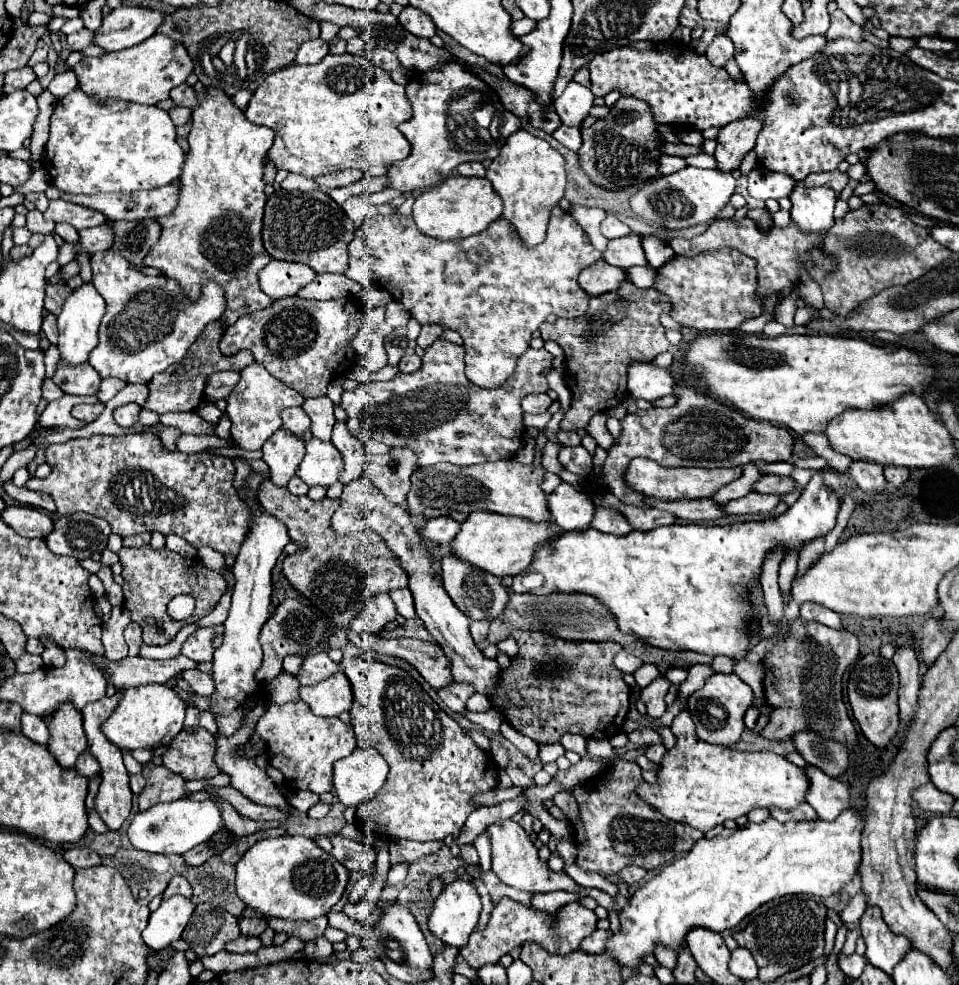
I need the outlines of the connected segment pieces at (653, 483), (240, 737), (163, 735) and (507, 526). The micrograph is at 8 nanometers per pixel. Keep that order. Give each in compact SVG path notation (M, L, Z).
M634 458L634 462L628 466L626 472L626 482L634 488L640 490L646 496L654 496L664 502L672 500L682 500L682 498L710 498L714 496L722 486L738 480L742 476L742 468L664 468L652 460L644 458Z
M240 730L236 738L220 738L216 736L218 752L216 762L220 762L220 770L230 774L232 786L240 790L246 798L260 806L274 806L288 814L294 812L294 808L288 804L288 800L280 794L280 790L274 786L266 770L260 770L250 758L236 758L234 750L248 742L248 738L254 734L254 730Z
M148 684L138 688L124 690L124 696L112 716L102 724L102 732L106 738L122 750L136 750L136 748L156 748L166 746L184 726L184 712L186 704L176 690L166 684Z
M472 512L462 524L462 530L450 542L450 552L488 574L506 578L522 574L530 566L536 546L548 542L552 536L556 536L552 524L534 524L516 516L500 516L492 512Z

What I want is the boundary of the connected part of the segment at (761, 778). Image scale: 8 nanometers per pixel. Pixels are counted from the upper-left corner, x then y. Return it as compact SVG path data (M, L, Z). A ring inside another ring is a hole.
M684 708L672 722L672 732L678 740L678 744L668 750L666 758L660 762L658 770L658 782L640 786L638 794L656 810L664 812L666 818L672 818L676 822L686 822L692 828L700 832L712 830L716 824L722 824L724 820L738 816L746 816L754 808L780 808L780 810L794 810L804 802L804 768L794 766L786 756L774 754L774 752L738 752L730 750L726 746L714 746L696 736L696 726L692 722L690 710Z

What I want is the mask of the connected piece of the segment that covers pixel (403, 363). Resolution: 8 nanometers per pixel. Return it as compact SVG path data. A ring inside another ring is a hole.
M412 354L412 356L404 356L402 360L400 360L400 364L398 364L398 370L400 372L416 372L418 368L420 368L420 364L422 364L422 360L420 360L420 356L418 354Z

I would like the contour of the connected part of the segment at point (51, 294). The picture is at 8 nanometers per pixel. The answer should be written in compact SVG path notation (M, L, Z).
M46 284L46 300L44 306L52 314L60 314L60 308L64 304L64 298L72 292L68 284Z

